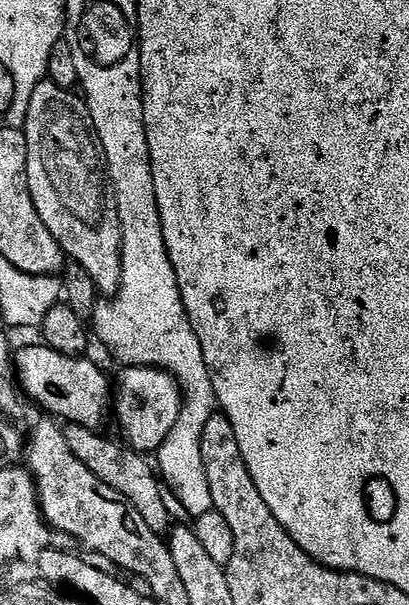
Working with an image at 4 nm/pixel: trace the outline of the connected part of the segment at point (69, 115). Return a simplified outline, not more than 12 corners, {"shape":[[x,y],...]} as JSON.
{"shape":[[53,79],[27,99],[35,211],[98,294],[123,235],[103,154]]}

